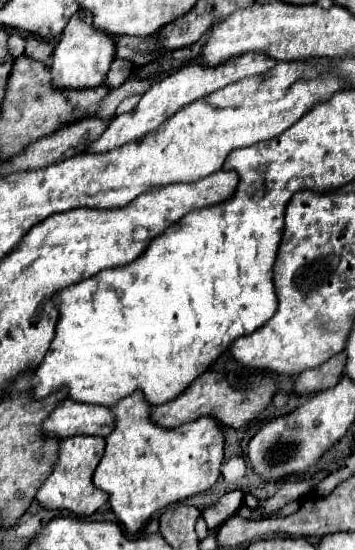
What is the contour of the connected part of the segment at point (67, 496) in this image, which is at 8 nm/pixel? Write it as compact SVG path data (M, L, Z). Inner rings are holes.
M79 435L79 437L61 439L59 461L55 463L53 473L43 481L41 489L37 489L35 501L45 509L71 511L77 517L95 513L105 503L105 493L101 493L101 489L97 489L91 481L93 471L103 457L103 451L105 451L105 439L101 439L101 437Z

